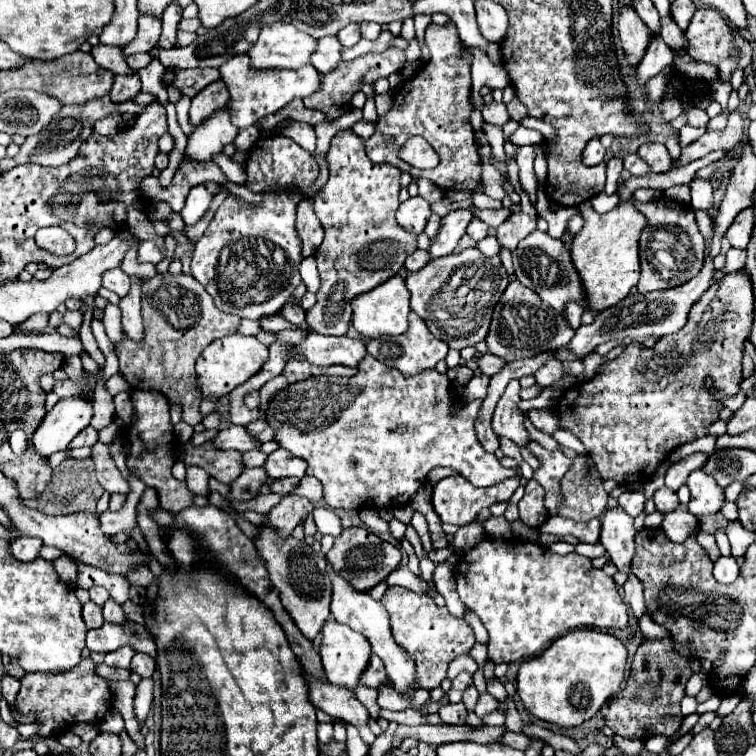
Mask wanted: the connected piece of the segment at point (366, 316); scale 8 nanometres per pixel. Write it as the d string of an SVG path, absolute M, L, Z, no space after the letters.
M395 274L395 278L389 278L383 286L377 286L375 290L367 294L359 294L355 302L351 302L353 308L353 326L359 334L371 338L379 336L393 336L393 334L403 334L407 330L407 316L409 316L409 294L405 286L405 278L401 274Z

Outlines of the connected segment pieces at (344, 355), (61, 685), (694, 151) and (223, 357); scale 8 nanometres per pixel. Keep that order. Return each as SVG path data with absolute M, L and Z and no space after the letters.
M307 332L307 338L293 346L289 356L305 356L307 362L315 366L357 366L365 358L365 342L349 336L321 336L317 332Z
M91 658L81 660L79 666L63 674L25 674L21 678L21 690L17 698L19 714L35 714L35 722L41 726L37 732L39 738L51 738L59 730L65 730L79 722L99 724L111 710L111 706L113 696L109 690L109 682L95 674L95 662Z
M735 110L735 112L729 114L729 120L727 120L725 128L709 130L699 140L687 144L681 152L681 158L677 162L673 162L671 168L679 168L683 164L689 164L689 162L693 162L697 158L703 158L703 156L707 156L709 152L715 152L715 150L731 152L741 142L743 142L743 118Z
M231 334L215 340L211 346L203 350L203 354L197 360L195 372L197 372L197 390L203 398L219 400L221 396L233 392L239 384L247 382L251 376L255 376L263 362L267 360L269 350L265 344L261 344L255 336L243 336L243 334Z

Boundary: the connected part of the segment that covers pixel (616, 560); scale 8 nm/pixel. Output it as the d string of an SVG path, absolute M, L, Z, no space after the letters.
M621 506L607 510L603 514L603 530L599 542L607 550L611 562L619 568L619 572L631 574L631 558L635 554L635 528L633 518L625 514Z

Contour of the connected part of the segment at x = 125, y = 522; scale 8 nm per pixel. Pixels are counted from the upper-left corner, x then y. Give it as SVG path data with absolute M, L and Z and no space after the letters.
M129 474L129 486L131 494L127 494L127 500L119 512L103 512L99 516L101 530L105 534L119 534L119 532L130 532L137 526L137 504L141 500L141 494L145 490L145 482L137 478L135 474Z

